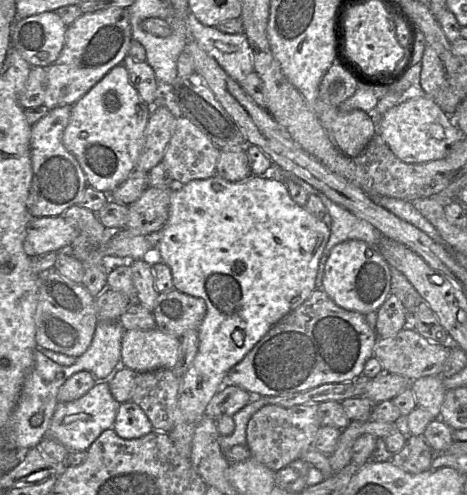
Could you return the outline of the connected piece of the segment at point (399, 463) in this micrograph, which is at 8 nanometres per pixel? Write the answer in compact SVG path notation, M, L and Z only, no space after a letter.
M408 435L404 447L390 461L405 472L418 474L430 469L435 455L422 436Z

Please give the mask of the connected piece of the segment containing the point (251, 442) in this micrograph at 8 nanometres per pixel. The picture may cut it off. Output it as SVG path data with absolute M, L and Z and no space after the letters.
M307 403L291 407L270 404L261 407L249 419L246 429L246 446L252 457L274 472L300 459L306 450L314 447L316 434L321 427L318 404Z

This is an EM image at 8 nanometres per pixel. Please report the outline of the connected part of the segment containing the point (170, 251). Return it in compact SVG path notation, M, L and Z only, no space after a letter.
M215 174L208 179L192 180L173 188L169 217L160 231L160 256L171 270L174 288L203 299L207 307L198 328L198 352L192 365L180 378L175 425L168 433L182 457L190 459L195 429L230 369L252 350L272 326L303 304L316 289L318 265L329 237L330 228L294 202L280 178L251 175L243 181L230 182Z

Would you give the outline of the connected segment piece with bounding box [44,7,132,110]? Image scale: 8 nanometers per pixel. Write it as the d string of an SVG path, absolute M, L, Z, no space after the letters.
M110 7L82 13L67 26L63 49L55 62L47 66L46 102L52 109L73 105L84 96L109 70L121 65L132 41L130 16L127 8Z

